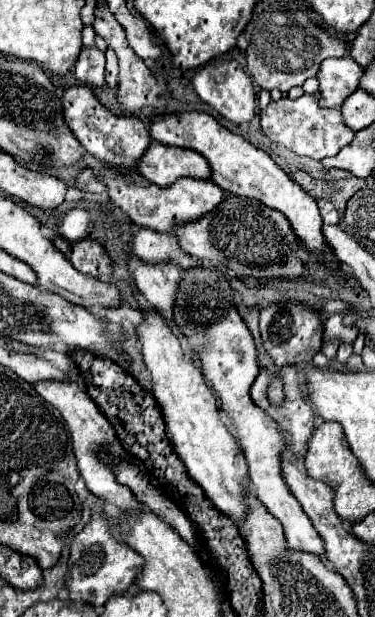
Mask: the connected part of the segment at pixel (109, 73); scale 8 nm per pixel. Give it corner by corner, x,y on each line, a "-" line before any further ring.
107,48
107,68
105,68
105,78
107,78
107,86
109,88
115,88
117,86
117,74
119,74
119,68
117,68
117,56
113,54
113,48

